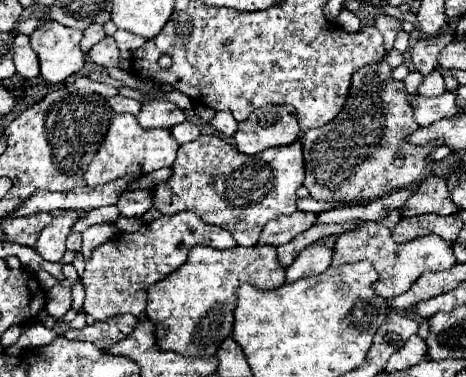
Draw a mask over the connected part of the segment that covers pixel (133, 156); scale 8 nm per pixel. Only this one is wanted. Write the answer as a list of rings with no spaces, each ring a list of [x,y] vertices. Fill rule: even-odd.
[[[116,114],[108,128],[108,136],[104,138],[96,156],[92,158],[88,170],[84,172],[84,180],[88,186],[98,186],[124,176],[142,176],[158,168],[170,168],[176,160],[176,150],[178,144],[176,140],[172,140],[170,130],[142,130],[132,114]]]

